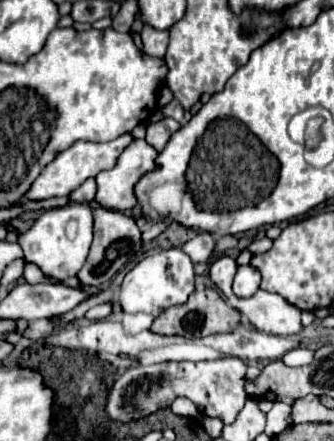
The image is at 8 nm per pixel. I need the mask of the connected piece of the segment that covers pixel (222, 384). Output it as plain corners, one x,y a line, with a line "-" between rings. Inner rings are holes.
225,357
215,361
167,361
167,363
153,363
127,369
113,385
109,399
107,399
107,415
109,419
117,421
135,421
145,417
157,409
165,409
177,395
189,397
197,409
207,417
217,417
225,425
233,423
243,409
247,395
245,395
245,371
247,365
241,359

